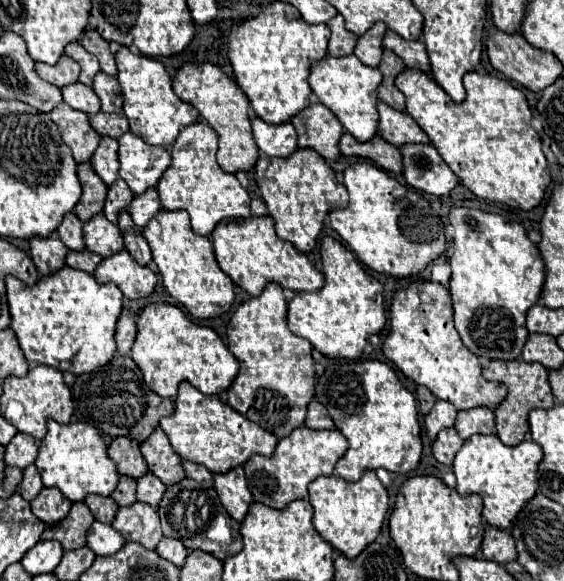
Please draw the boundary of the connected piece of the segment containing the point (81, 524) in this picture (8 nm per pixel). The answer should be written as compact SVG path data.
M74 502L68 516L52 526L48 526L42 534L42 540L58 540L64 550L76 550L86 544L86 530L92 526L94 516L90 514L84 502Z

